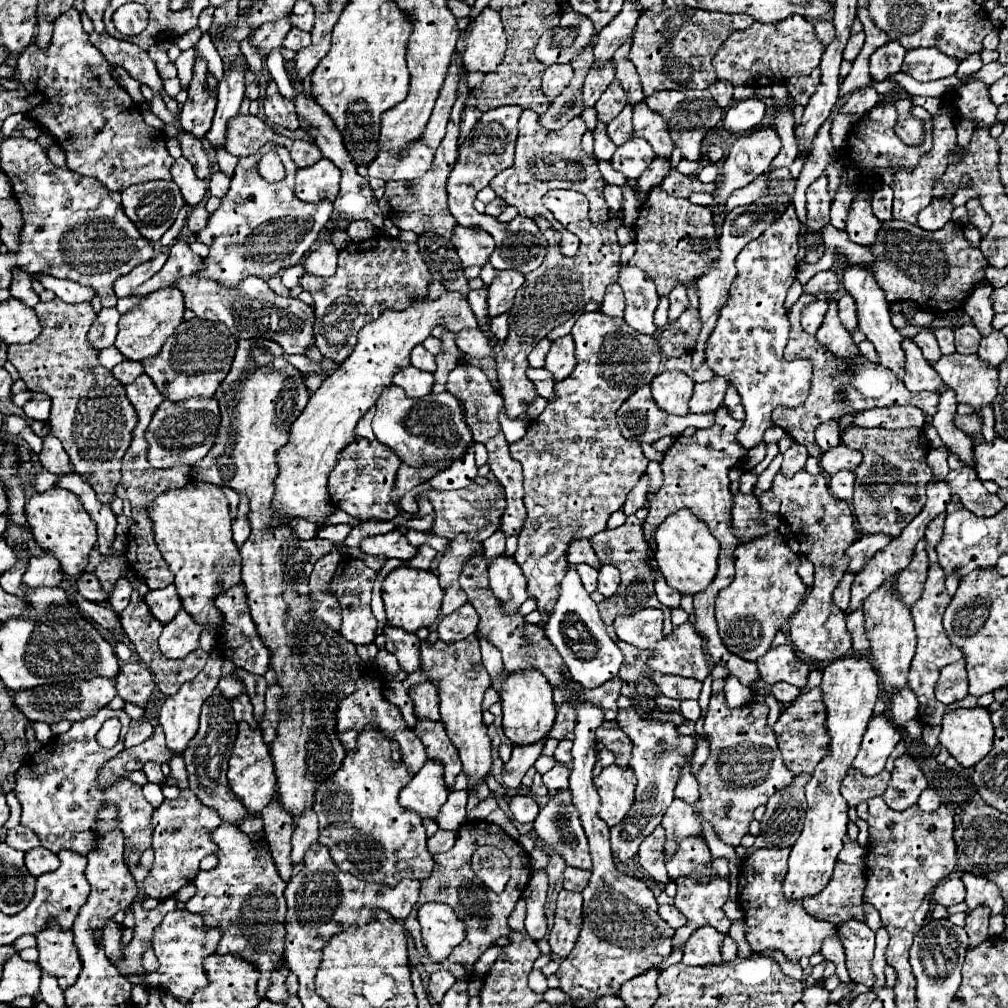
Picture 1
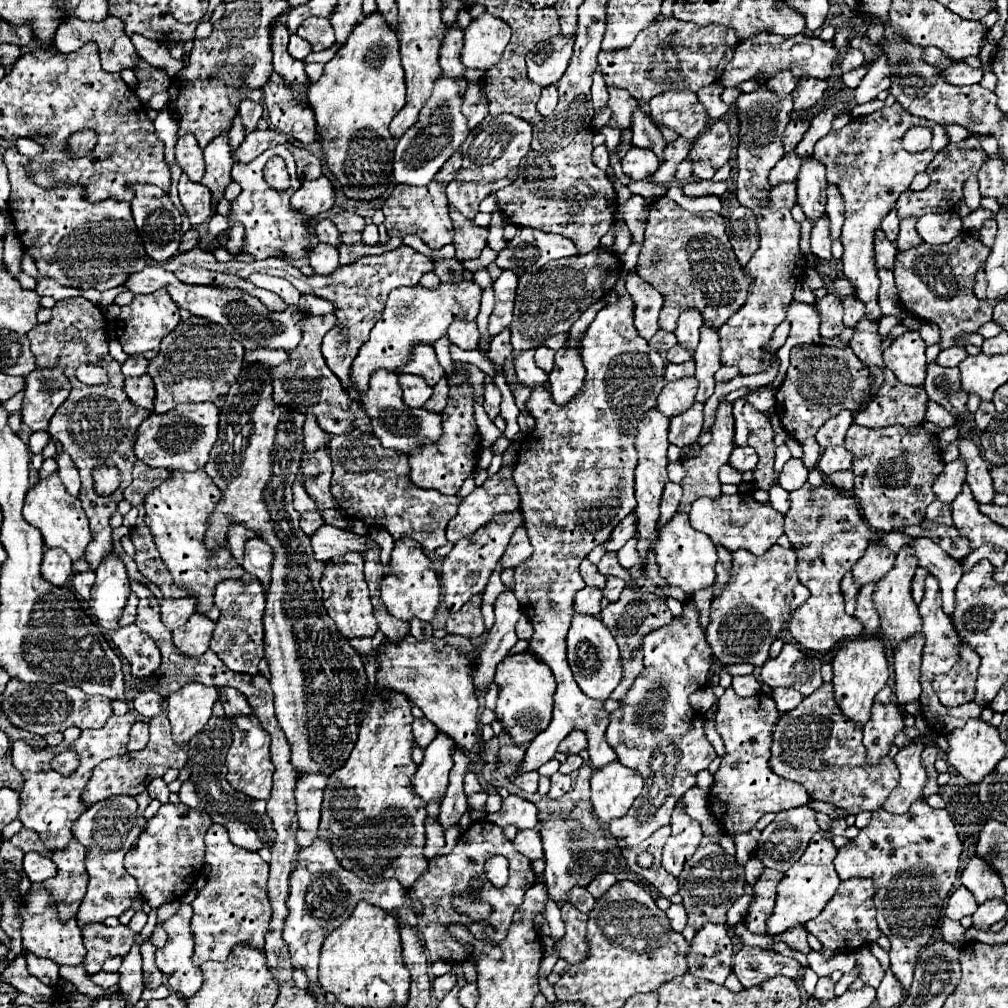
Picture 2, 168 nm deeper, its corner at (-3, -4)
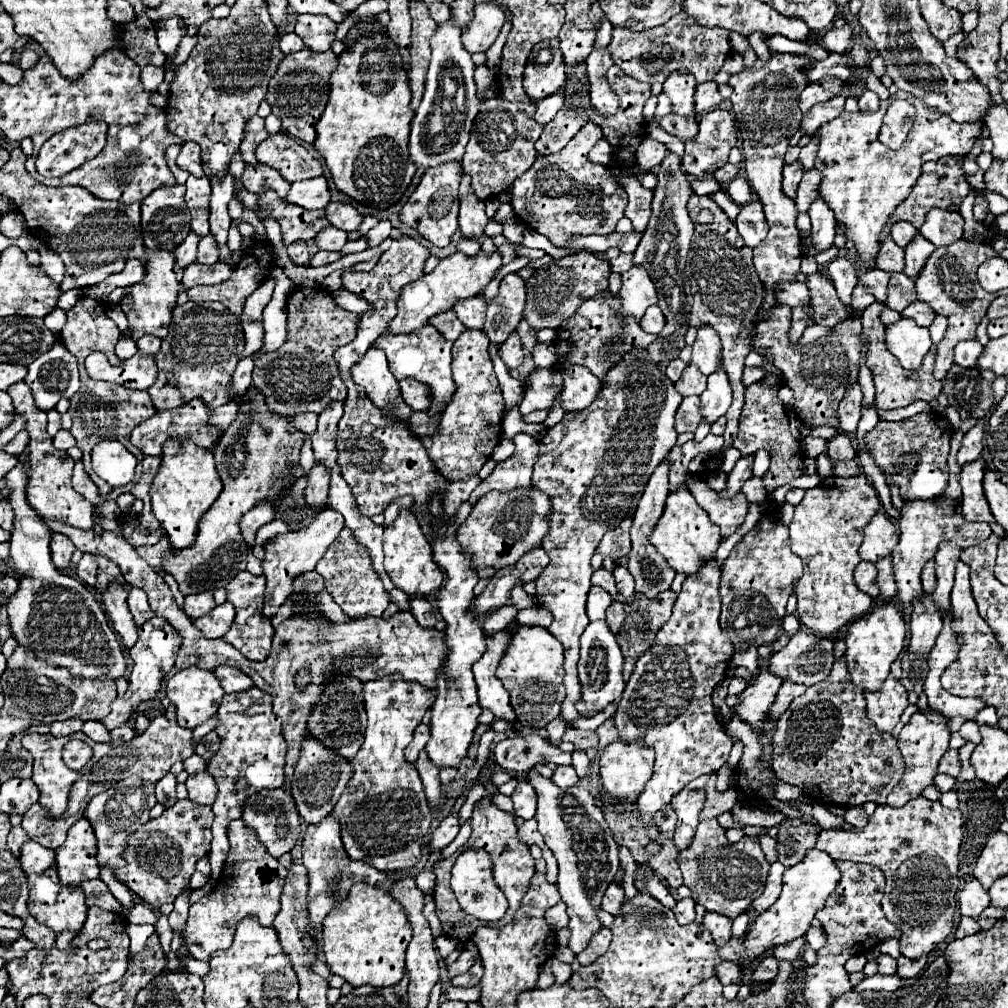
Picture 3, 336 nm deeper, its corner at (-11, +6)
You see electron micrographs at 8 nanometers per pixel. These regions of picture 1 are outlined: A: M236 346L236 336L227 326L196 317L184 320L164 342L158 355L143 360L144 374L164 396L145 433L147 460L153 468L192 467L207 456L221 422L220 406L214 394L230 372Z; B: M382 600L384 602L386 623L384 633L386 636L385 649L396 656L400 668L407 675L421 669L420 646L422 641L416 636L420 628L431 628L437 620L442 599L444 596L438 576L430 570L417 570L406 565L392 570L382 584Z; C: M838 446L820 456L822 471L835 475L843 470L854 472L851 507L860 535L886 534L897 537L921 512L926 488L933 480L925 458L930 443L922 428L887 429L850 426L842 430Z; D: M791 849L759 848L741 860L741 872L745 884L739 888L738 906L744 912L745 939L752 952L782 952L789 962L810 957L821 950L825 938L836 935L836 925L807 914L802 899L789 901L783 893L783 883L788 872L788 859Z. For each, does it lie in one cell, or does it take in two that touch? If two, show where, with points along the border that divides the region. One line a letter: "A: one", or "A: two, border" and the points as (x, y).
A: two, border (213, 397), (191, 397), (179, 401), (164, 399)
B: two, border (387, 624), (401, 628), (415, 634)
C: two, border (841, 443), (856, 448), (862, 455), (862, 459), (854, 471)
D: one

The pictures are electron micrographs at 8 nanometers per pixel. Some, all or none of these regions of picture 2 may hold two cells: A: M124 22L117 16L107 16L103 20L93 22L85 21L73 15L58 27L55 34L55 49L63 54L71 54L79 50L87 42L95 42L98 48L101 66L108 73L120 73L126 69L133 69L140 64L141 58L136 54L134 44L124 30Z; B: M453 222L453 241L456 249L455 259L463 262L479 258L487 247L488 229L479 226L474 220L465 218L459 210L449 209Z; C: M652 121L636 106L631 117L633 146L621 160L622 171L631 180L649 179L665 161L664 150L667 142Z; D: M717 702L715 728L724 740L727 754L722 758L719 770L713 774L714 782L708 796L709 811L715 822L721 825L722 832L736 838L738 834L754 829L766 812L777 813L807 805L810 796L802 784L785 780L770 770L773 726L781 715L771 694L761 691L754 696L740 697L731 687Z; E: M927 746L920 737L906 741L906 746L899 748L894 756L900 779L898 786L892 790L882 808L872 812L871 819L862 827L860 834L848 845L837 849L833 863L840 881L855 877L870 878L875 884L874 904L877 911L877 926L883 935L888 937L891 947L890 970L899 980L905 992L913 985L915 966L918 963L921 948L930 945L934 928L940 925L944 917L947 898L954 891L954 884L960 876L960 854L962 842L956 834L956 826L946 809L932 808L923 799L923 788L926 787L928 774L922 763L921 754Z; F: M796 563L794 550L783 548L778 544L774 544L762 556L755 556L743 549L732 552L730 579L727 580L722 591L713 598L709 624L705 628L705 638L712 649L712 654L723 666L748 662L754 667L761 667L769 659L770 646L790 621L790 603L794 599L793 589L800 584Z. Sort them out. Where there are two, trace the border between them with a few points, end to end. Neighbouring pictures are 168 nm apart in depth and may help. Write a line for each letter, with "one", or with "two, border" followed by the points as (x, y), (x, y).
A: one
B: one
C: two, border (633, 146), (648, 148), (657, 157), (659, 164)
D: one
E: two, border (922, 799), (917, 799), (901, 814), (882, 809)
F: one

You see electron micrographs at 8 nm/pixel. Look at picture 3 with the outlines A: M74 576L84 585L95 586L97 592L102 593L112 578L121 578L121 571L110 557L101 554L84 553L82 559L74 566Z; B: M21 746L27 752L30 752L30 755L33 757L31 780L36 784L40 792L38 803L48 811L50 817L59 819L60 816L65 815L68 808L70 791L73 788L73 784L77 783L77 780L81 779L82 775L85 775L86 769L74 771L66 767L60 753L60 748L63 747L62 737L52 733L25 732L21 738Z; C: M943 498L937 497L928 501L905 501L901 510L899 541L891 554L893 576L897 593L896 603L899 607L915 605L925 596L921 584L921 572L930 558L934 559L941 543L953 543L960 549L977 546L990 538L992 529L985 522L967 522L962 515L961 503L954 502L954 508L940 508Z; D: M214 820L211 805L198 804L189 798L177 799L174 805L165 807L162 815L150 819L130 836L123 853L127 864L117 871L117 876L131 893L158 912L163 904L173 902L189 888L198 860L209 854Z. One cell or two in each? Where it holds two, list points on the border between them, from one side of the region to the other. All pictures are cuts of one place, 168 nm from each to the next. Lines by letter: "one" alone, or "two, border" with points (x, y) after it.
A: two, border (95, 555), (96, 570), (95, 585)
B: one
C: one
D: one

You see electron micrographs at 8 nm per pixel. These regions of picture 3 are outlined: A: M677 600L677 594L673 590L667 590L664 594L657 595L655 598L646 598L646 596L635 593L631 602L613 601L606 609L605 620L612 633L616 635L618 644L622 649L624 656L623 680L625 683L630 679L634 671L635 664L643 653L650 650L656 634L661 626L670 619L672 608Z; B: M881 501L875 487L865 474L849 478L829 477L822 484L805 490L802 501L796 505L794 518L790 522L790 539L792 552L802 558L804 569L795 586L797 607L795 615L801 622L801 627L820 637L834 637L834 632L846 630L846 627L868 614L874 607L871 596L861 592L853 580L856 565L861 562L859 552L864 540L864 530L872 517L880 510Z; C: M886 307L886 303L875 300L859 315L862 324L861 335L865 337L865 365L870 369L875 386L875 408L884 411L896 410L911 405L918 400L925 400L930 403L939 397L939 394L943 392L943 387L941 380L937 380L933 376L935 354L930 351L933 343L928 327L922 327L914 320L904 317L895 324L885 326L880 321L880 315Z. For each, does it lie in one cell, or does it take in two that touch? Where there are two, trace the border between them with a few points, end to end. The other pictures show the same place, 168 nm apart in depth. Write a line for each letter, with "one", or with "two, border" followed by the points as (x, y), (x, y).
A: one
B: one
C: two, border (886, 326), (885, 346), (904, 368), (915, 369), (919, 367), (929, 350)

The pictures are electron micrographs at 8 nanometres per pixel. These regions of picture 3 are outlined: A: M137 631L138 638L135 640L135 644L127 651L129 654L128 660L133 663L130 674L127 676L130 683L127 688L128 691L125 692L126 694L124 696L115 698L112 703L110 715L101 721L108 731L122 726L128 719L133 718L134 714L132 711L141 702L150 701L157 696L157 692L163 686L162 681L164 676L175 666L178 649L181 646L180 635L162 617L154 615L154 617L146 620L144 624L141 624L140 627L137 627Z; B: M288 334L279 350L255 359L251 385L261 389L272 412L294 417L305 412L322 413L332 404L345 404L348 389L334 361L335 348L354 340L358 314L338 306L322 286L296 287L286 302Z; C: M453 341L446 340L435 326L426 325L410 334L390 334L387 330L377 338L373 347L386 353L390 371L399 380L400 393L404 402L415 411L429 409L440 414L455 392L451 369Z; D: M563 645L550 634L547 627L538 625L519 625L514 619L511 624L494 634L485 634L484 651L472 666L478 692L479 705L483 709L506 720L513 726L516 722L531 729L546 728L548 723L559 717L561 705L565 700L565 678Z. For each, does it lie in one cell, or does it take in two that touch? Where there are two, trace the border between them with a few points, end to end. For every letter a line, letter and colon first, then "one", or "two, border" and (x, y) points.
A: one
B: one
C: two, border (399, 381), (403, 377), (408, 376), (422, 381), (429, 388), (431, 398), (429, 408)
D: two, border (519, 625), (513, 632), (496, 669), (497, 678), (508, 692), (509, 705), (517, 721)

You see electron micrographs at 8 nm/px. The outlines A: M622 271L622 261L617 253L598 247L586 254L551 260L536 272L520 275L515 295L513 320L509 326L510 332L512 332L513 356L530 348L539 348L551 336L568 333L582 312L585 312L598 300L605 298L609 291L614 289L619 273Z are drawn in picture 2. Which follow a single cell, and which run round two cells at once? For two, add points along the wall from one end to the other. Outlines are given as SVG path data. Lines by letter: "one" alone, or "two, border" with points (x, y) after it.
A: one

